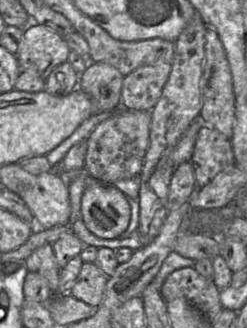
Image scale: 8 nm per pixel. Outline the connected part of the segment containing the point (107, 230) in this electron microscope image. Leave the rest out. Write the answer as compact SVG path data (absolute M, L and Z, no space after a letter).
M90 176L85 178L85 185L81 215L86 228L100 238L119 238L131 219L131 207L126 195Z

